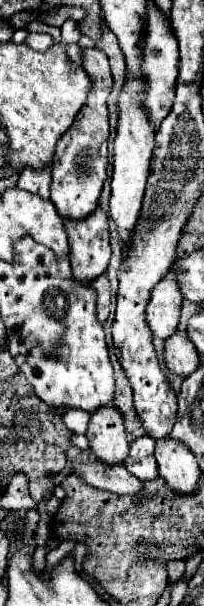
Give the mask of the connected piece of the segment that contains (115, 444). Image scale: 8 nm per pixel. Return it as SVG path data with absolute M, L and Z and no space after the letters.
M104 405L104 409L96 409L96 413L90 415L86 439L102 463L122 463L128 455L124 417L112 405Z

